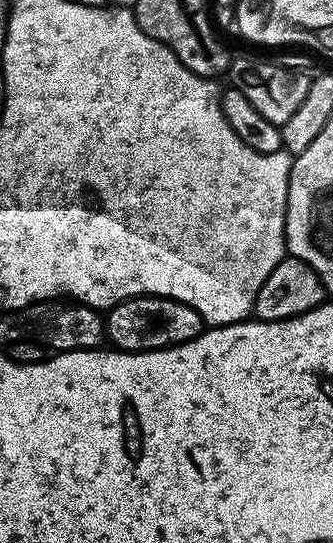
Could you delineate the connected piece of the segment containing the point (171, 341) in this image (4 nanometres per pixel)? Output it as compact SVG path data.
M138 295L132 299L122 299L116 307L106 312L107 343L121 351L156 351L162 347L176 347L185 341L193 341L205 329L203 319L192 307L176 299L166 299L160 295Z

